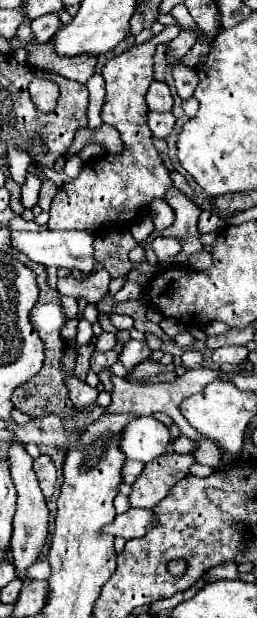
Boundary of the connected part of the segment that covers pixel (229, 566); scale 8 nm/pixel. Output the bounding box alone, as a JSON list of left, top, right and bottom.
[205,563,239,581]

